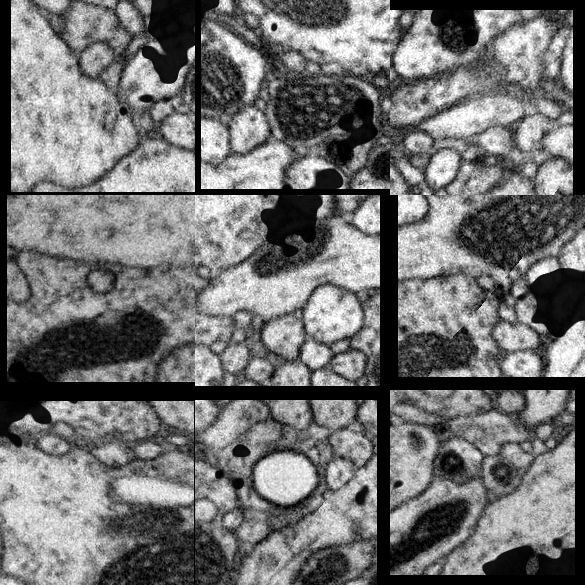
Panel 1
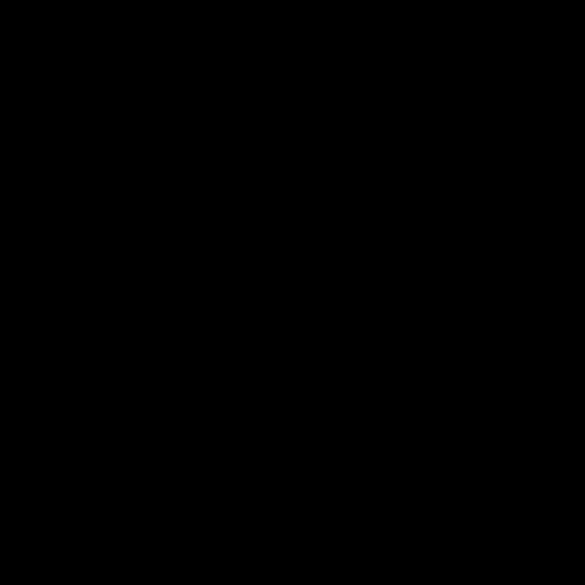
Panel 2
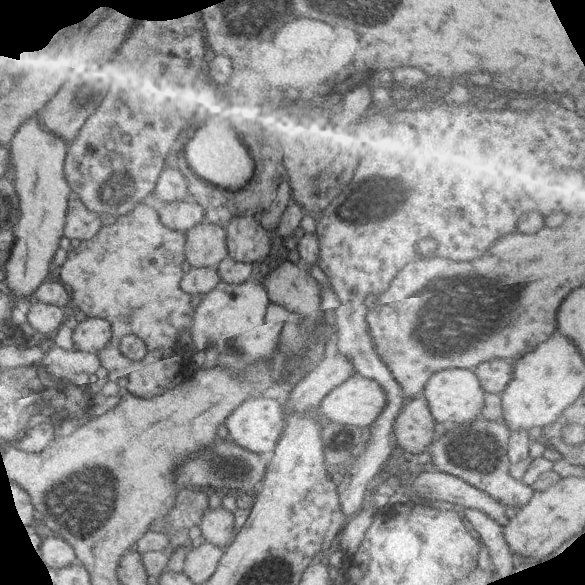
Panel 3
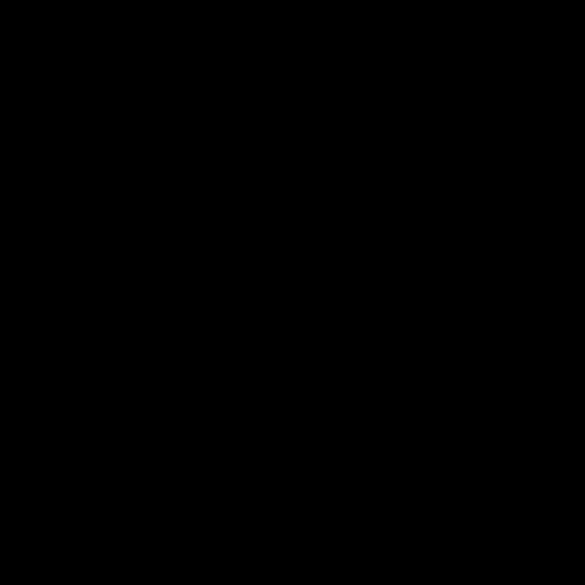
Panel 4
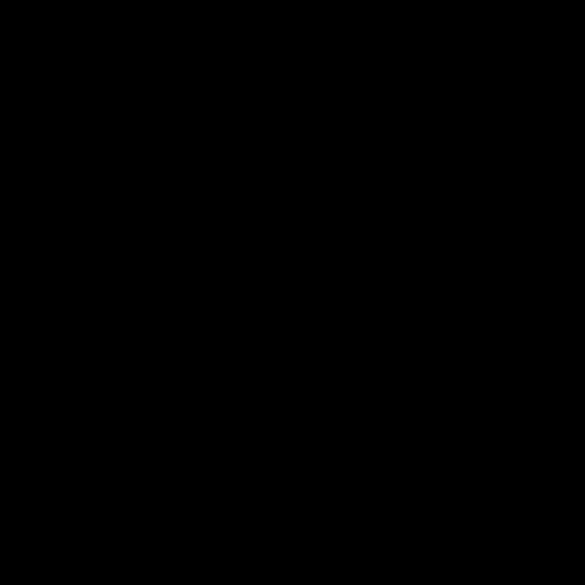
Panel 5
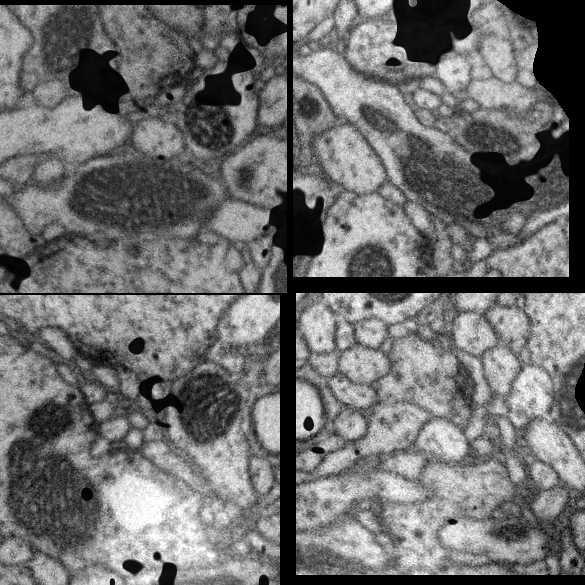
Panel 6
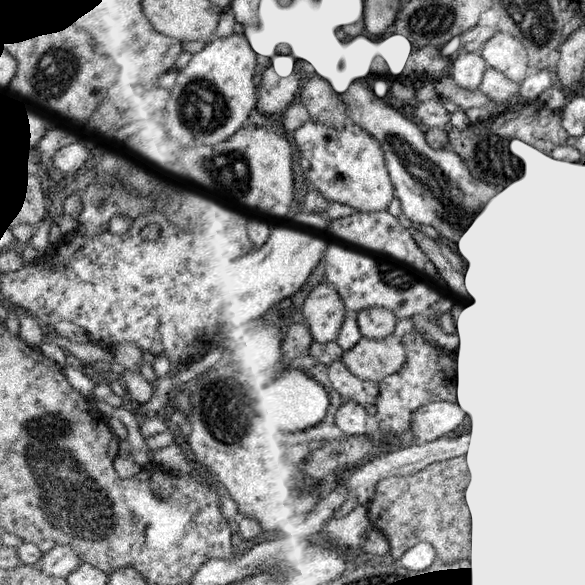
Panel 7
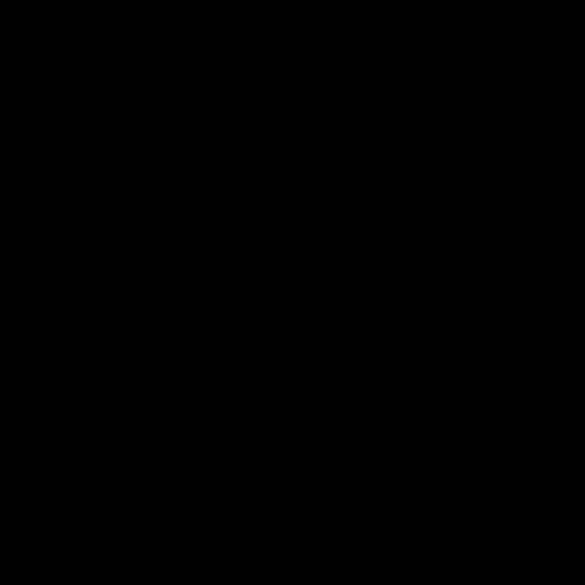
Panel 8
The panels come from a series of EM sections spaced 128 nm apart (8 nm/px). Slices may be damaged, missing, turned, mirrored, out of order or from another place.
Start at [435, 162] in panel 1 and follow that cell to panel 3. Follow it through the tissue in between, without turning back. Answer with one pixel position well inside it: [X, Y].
[216, 524]

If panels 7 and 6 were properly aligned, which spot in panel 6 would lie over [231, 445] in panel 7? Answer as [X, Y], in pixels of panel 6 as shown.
[208, 445]

